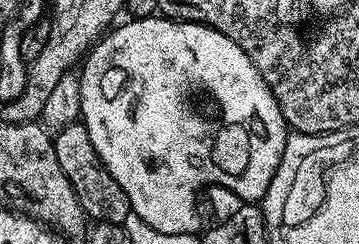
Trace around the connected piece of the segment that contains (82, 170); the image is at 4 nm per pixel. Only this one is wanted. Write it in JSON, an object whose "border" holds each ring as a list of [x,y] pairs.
{"border":[[[83,122],[67,124],[55,133],[52,141],[54,154],[58,156],[58,166],[62,166],[62,174],[70,182],[76,192],[80,205],[84,208],[85,217],[96,222],[123,225],[124,219],[130,215],[132,207],[118,182],[106,170],[102,158],[94,150],[94,142],[90,142],[90,134]]]}

